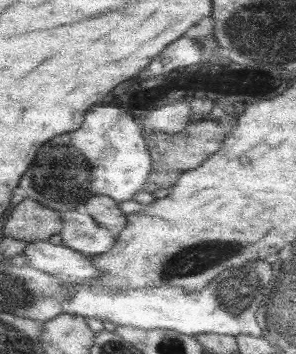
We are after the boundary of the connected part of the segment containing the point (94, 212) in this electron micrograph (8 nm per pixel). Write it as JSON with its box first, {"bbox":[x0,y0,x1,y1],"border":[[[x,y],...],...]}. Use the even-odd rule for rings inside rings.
{"bbox":[81,195,127,235],"border":[[[103,195],[89,197],[81,211],[89,215],[89,219],[97,221],[101,227],[109,229],[113,235],[117,235],[127,223],[127,215],[123,215],[121,209],[117,209],[117,201]]]}

